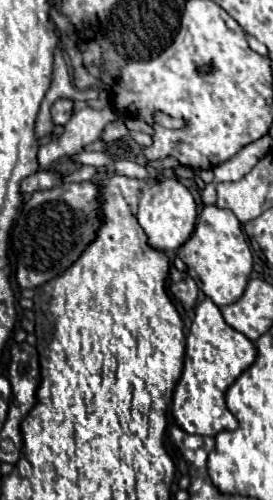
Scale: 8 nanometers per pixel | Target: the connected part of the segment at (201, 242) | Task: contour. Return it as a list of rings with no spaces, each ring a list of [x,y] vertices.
[[[205,206],[201,210],[195,232],[179,248],[177,256],[185,262],[189,276],[217,306],[237,302],[243,296],[249,274],[253,270],[253,254],[243,236],[239,220],[231,210],[221,210],[217,206]]]

